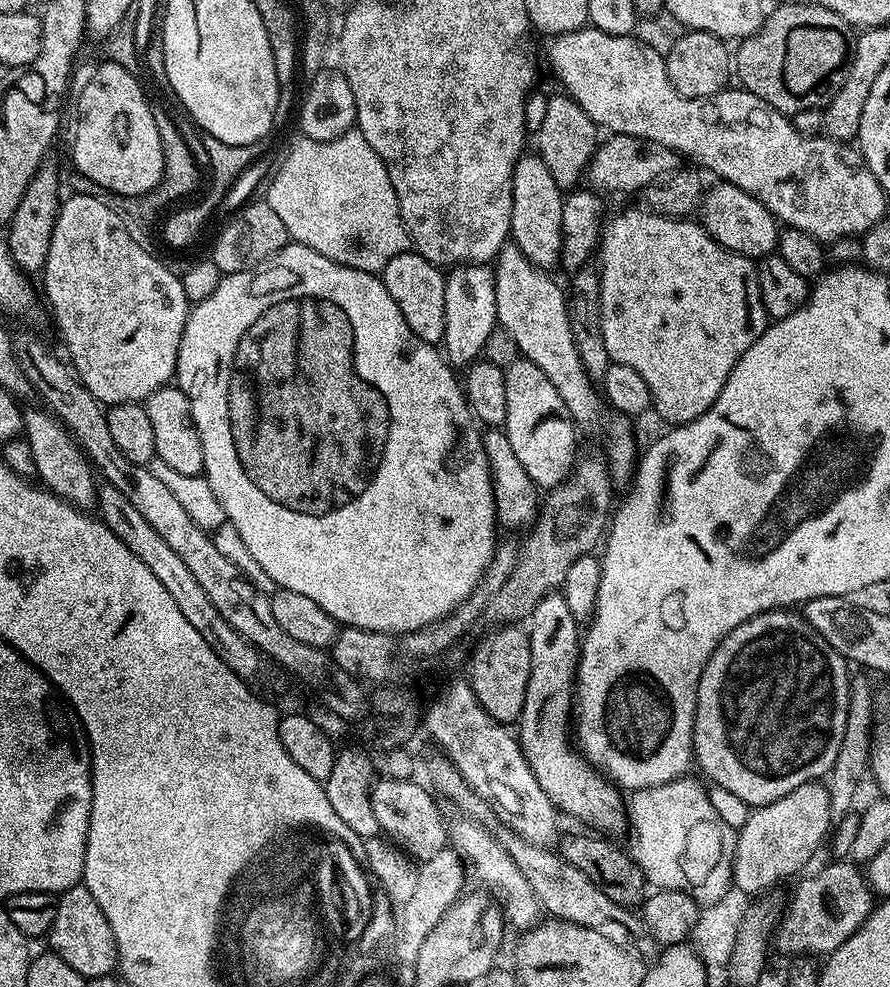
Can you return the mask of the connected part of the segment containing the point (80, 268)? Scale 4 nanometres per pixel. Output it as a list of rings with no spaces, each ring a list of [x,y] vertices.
[[[69,195],[60,205],[60,212],[56,215],[54,230],[50,238],[50,250],[42,269],[44,276],[44,296],[48,299],[48,308],[52,311],[52,320],[56,323],[56,328],[60,331],[60,340],[64,343],[64,348],[68,351],[67,359],[70,367],[76,373],[80,383],[95,400],[99,400],[101,405],[111,406],[114,404],[134,404],[148,399],[154,390],[165,387],[169,383],[168,379],[176,376],[176,363],[180,353],[180,343],[184,327],[188,321],[190,305],[186,298],[186,290],[182,290],[182,279],[176,276],[159,260],[156,256],[151,256],[138,241],[132,240],[128,233],[128,228],[124,225],[124,220],[108,204],[100,201],[99,195],[83,196]]]

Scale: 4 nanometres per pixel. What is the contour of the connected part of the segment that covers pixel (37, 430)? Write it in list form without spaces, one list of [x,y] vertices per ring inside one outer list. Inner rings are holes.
[[[38,406],[29,411],[27,409],[23,415],[22,436],[30,442],[30,454],[34,454],[34,466],[39,483],[58,499],[65,500],[76,508],[95,509],[98,504],[98,480],[94,475],[94,468],[67,428],[50,412]]]

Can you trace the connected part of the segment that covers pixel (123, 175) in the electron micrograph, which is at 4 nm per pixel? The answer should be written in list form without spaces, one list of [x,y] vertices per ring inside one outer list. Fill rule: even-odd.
[[[103,62],[96,68],[96,73],[88,80],[88,85],[80,92],[80,117],[76,120],[76,133],[72,136],[72,165],[75,171],[85,175],[90,182],[94,182],[100,190],[105,192],[113,192],[121,198],[129,198],[135,196],[146,196],[148,192],[152,192],[158,187],[160,180],[163,178],[163,154],[162,143],[158,134],[158,126],[154,122],[154,114],[152,113],[153,105],[148,104],[148,100],[144,97],[144,88],[136,81],[137,77],[133,73],[127,72],[121,64],[113,64],[111,62]]]

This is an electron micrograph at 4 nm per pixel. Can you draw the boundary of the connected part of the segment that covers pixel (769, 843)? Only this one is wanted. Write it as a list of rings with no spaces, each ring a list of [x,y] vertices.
[[[811,780],[808,784],[798,786],[798,790],[790,790],[778,802],[759,805],[755,810],[749,811],[746,822],[738,829],[736,834],[736,849],[732,863],[732,882],[738,891],[747,894],[764,894],[777,887],[779,880],[792,876],[795,872],[803,873],[812,855],[825,843],[834,821],[830,814],[830,794],[827,783],[820,780]]]

